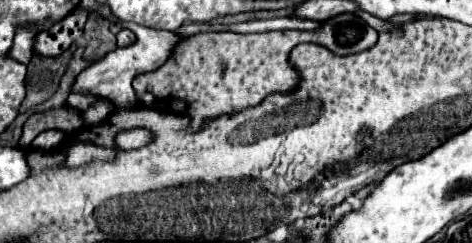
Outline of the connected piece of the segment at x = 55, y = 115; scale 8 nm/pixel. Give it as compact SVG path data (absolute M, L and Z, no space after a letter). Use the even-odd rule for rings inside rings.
M69 105L49 109L49 111L41 111L41 113L33 113L23 125L23 133L21 133L21 139L19 139L17 147L29 147L33 143L33 139L41 131L47 131L47 129L73 133L73 131L79 131L81 127L83 127L81 111L73 109Z

